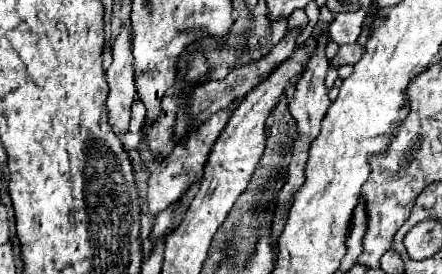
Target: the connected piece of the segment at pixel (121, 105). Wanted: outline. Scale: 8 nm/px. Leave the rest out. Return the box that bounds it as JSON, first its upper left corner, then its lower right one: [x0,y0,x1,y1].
[107,29,135,137]

